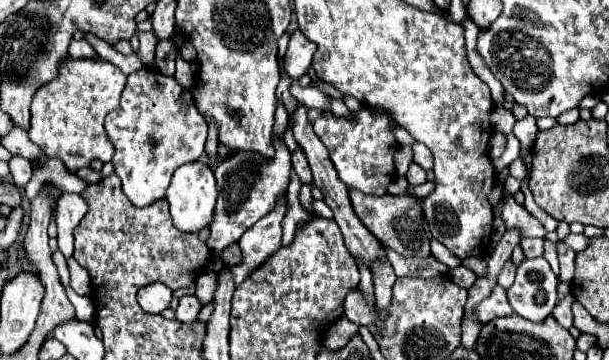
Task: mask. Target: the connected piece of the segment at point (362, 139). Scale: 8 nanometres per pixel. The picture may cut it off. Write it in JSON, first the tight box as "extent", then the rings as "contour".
{"extent":[314,108,398,196],"contour":[[[364,108],[354,114],[354,122],[346,118],[338,118],[334,114],[326,114],[314,122],[314,132],[324,142],[330,152],[330,160],[334,162],[340,180],[354,190],[372,196],[384,196],[388,184],[394,180],[394,152],[398,144],[390,132],[394,120],[380,108]]]}

